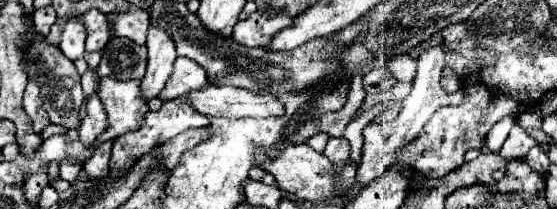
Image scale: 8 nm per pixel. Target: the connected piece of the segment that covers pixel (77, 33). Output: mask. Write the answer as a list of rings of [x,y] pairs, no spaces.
[[[72,18],[70,22],[66,22],[64,32],[62,32],[62,40],[58,44],[58,48],[62,50],[62,54],[68,60],[78,60],[84,56],[84,40],[86,40],[86,30],[82,26],[82,22],[78,18]]]

